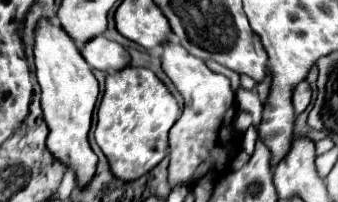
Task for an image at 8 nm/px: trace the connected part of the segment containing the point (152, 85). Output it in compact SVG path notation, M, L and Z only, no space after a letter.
M124 68L106 76L106 90L98 108L94 140L120 180L136 180L158 166L168 152L168 132L180 118L180 108L162 80L148 68Z

